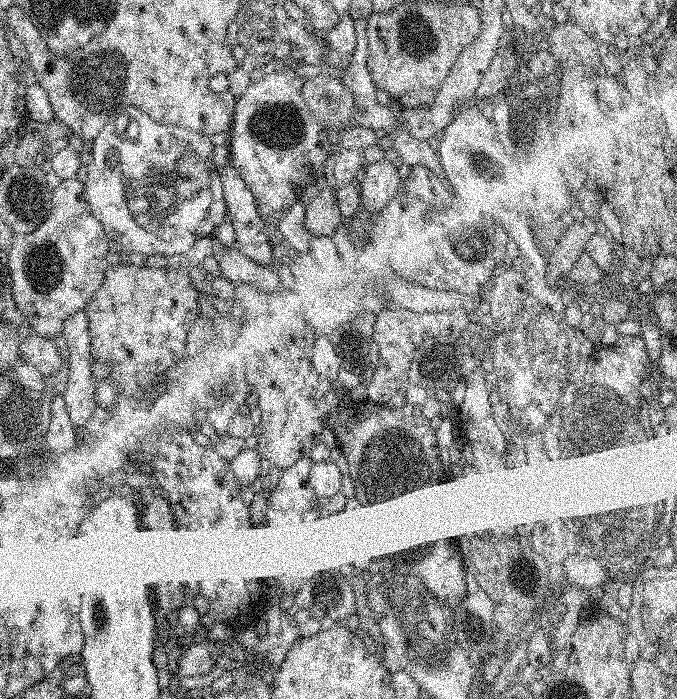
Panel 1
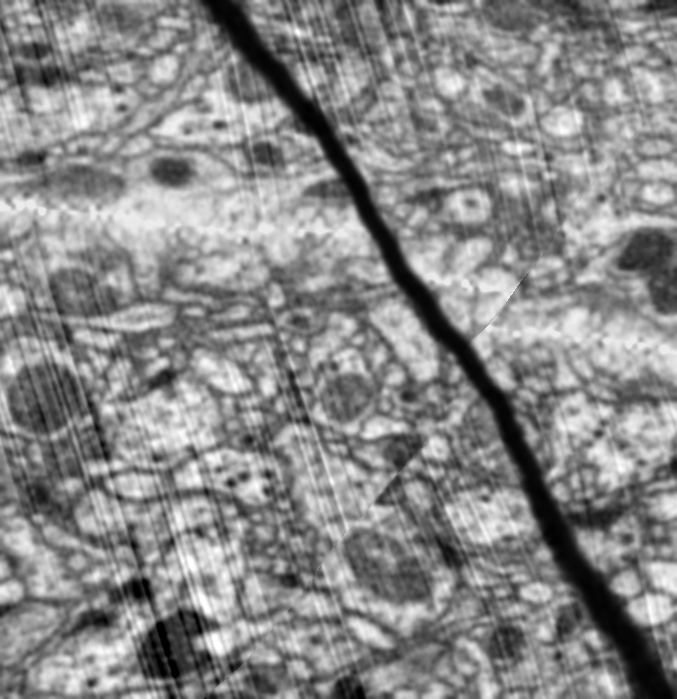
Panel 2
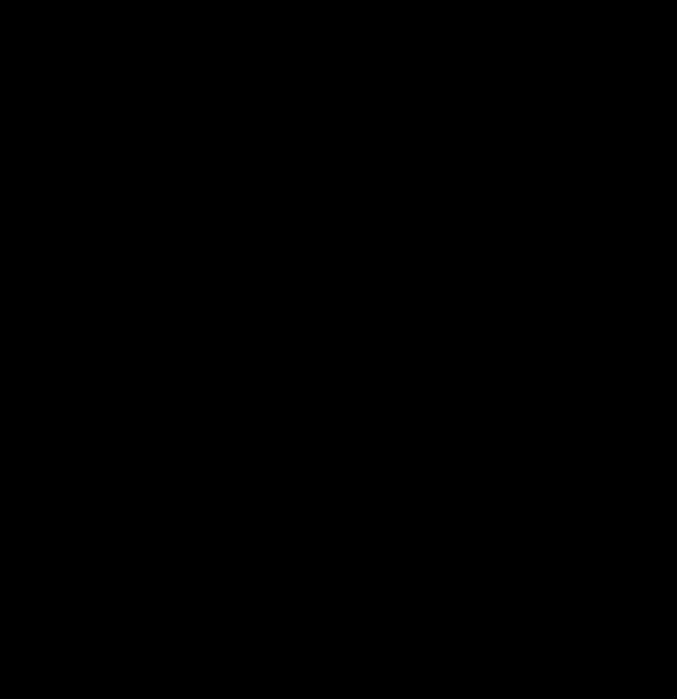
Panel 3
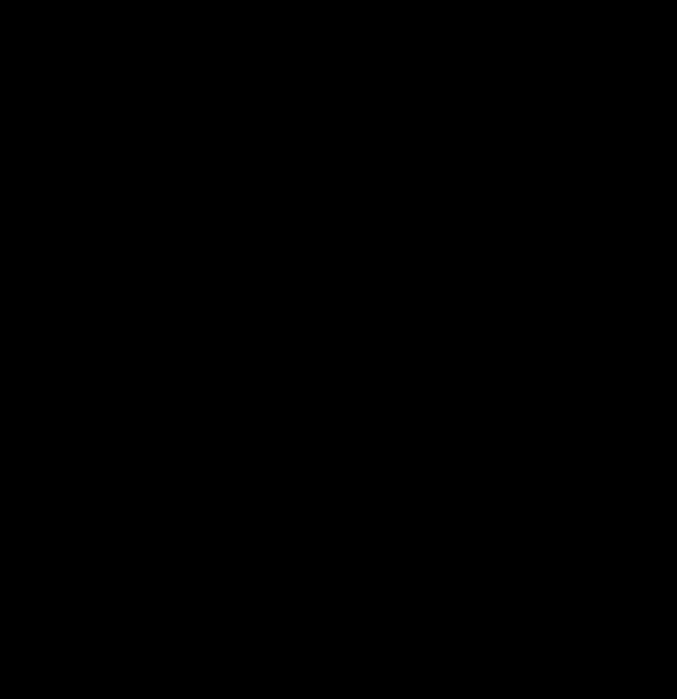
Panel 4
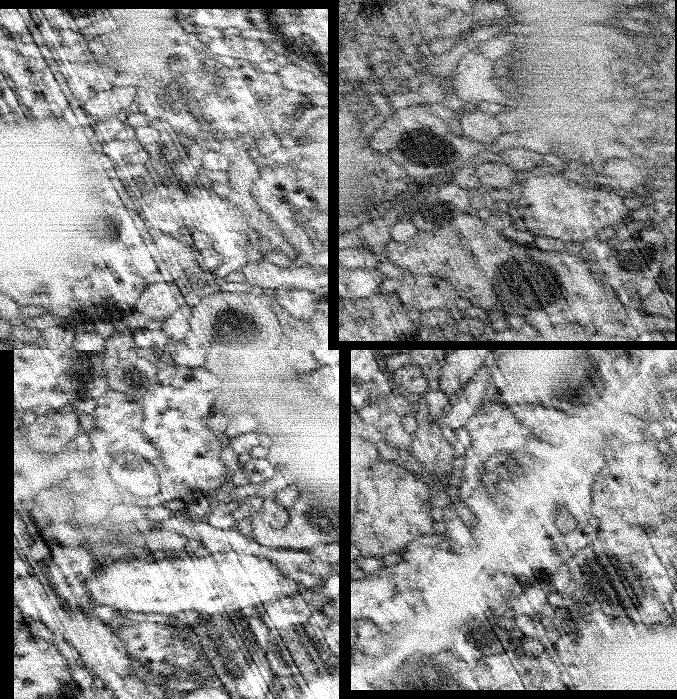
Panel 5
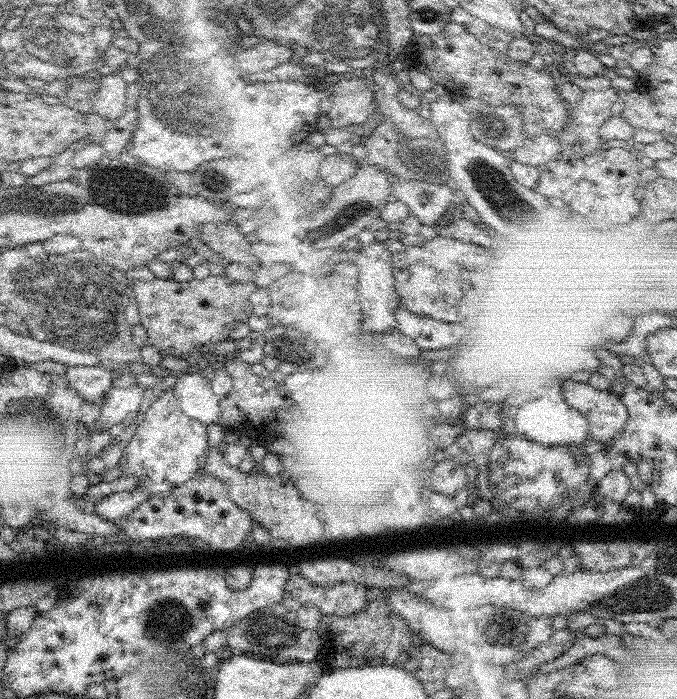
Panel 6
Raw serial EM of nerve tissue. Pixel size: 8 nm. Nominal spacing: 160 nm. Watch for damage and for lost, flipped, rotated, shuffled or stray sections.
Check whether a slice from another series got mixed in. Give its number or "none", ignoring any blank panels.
none

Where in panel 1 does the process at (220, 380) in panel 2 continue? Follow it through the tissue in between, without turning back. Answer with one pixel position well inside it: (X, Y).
(325, 478)

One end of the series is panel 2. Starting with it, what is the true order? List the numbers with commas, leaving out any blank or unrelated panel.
2, 6, 1, 5

